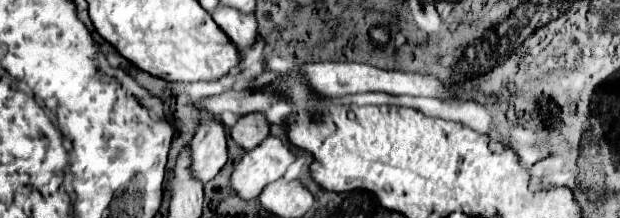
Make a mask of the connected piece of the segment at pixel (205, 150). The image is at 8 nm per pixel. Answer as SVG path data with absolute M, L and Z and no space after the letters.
M203 116L189 146L191 146L189 172L193 178L205 184L227 162L227 140L221 120L213 116Z

